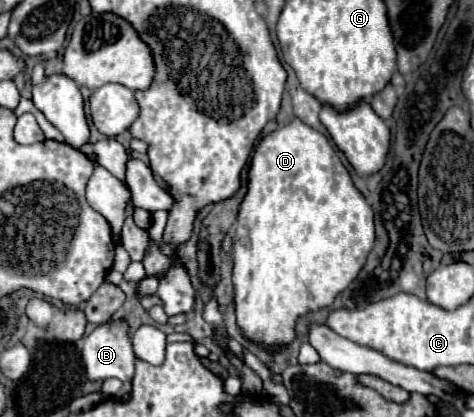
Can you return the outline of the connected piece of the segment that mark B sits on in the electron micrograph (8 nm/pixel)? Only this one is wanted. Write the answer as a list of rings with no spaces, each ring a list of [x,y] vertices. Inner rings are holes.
[[[114,321],[98,325],[84,337],[82,363],[90,381],[118,377],[128,383],[134,375],[134,351],[128,327]]]

